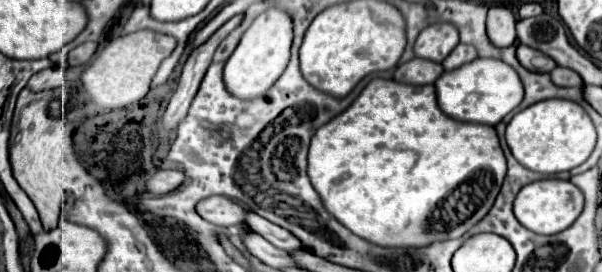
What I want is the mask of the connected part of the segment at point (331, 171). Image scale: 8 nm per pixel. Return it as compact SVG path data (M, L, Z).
M373 79L361 91L361 95L351 103L351 107L347 107L341 115L337 115L335 119L331 119L329 123L317 129L317 133L311 139L311 147L309 147L309 177L311 177L315 191L321 195L327 211L331 211L331 215L337 221L341 221L349 231L381 247L425 247L435 241L447 241L447 239L461 237L463 233L469 231L469 227L473 227L477 221L481 221L489 213L501 189L505 173L507 173L507 163L505 163L505 155L499 145L495 127L487 127L481 123L459 123L439 109L433 85L411 87L405 83L397 83L393 79Z

